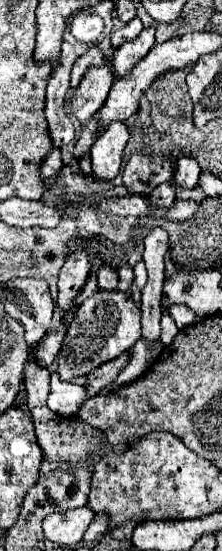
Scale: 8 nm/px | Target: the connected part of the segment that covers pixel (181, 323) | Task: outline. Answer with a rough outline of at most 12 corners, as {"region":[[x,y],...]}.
{"region":[[186,305],[170,309],[178,327],[194,325],[202,319]]}

